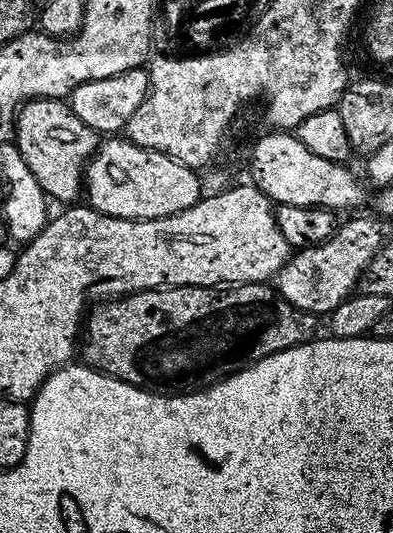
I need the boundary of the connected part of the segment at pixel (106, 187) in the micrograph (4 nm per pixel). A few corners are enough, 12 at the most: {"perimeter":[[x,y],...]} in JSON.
{"perimeter":[[125,136],[85,171],[90,209],[168,218],[200,201],[194,169]]}

